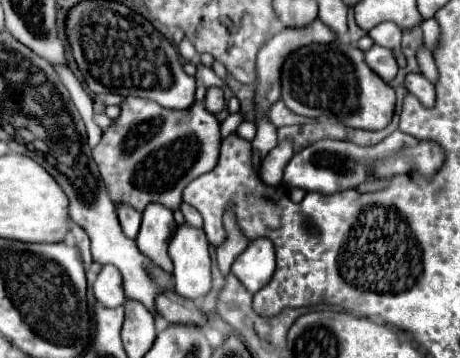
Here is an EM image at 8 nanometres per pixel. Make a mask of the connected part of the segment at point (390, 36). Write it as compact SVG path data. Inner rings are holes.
M381 23L381 25L373 27L367 35L369 35L377 45L393 51L399 67L405 67L405 57L403 57L403 53L401 53L401 31L399 31L397 25Z

